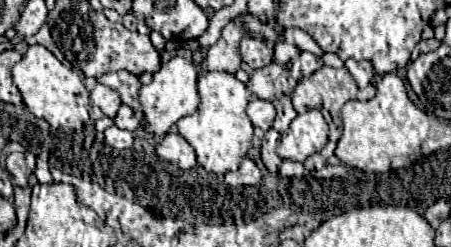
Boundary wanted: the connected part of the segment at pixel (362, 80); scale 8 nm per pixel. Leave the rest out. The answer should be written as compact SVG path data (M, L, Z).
M346 60L346 68L350 70L352 78L356 80L358 88L366 88L372 80L374 80L374 68L372 68L372 62L358 62L358 60Z

